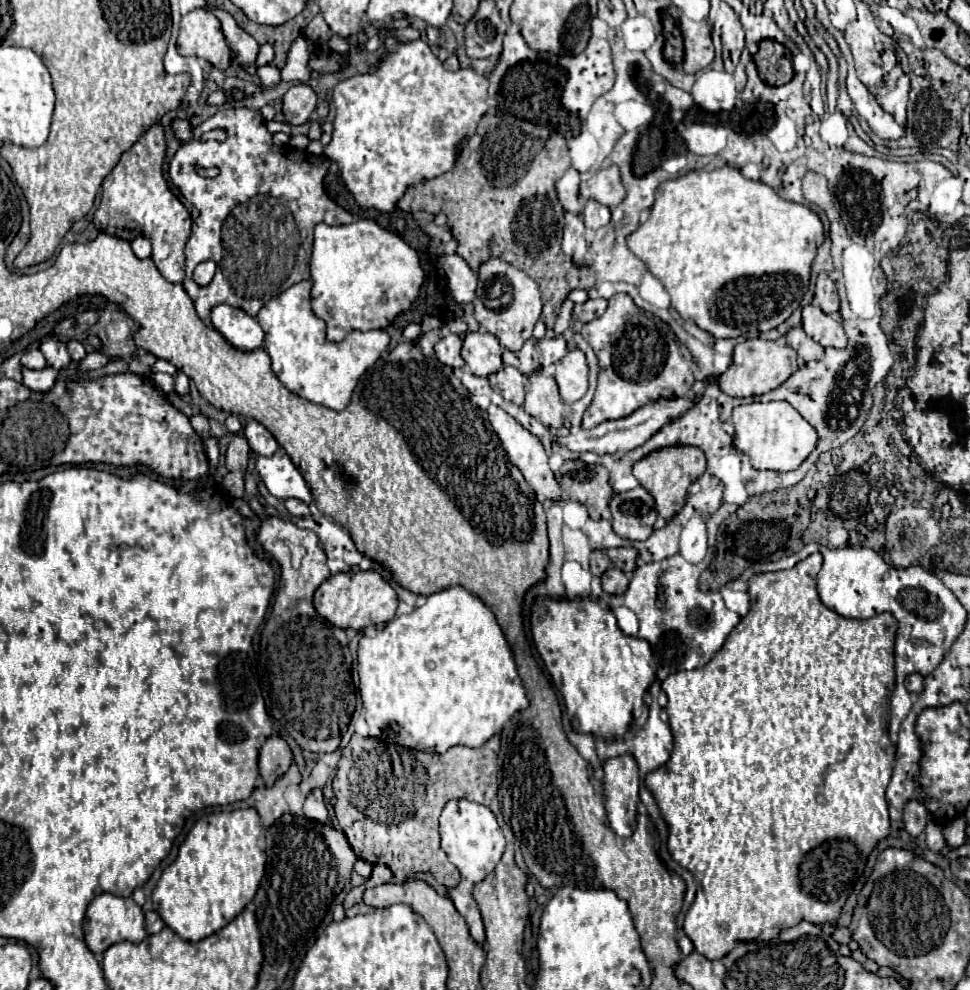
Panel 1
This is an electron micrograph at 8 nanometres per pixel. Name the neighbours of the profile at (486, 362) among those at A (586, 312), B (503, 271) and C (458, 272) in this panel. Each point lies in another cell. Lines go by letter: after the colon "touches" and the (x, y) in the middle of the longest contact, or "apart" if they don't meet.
A: apart
B: touches (494, 335)
C: apart

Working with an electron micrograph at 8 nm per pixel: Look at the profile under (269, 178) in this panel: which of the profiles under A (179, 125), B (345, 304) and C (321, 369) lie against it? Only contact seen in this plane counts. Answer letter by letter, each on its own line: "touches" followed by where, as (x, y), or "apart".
A: touches (190, 138)
B: touches (312, 240)
C: touches (279, 294)

